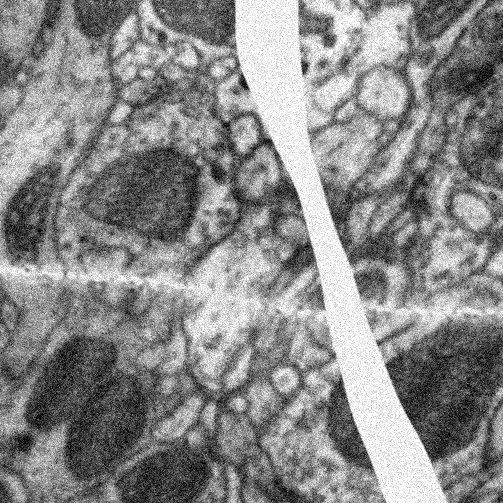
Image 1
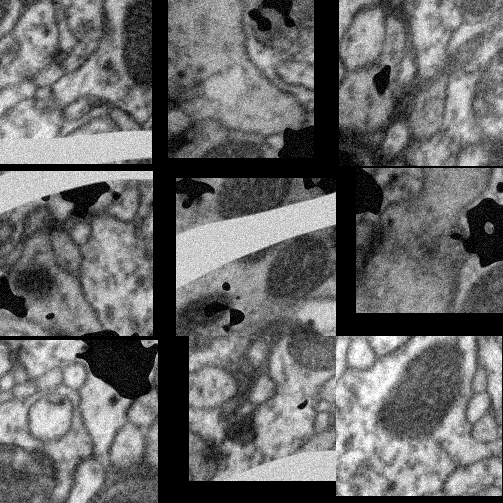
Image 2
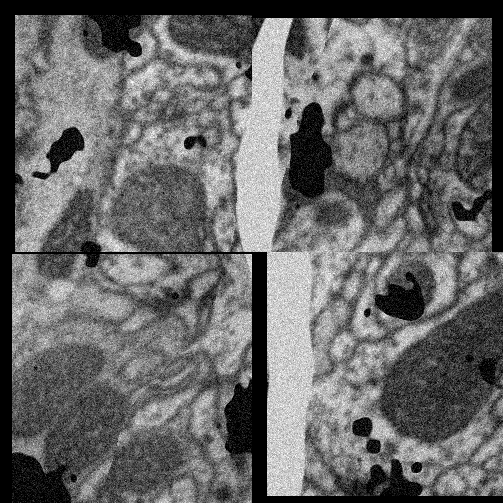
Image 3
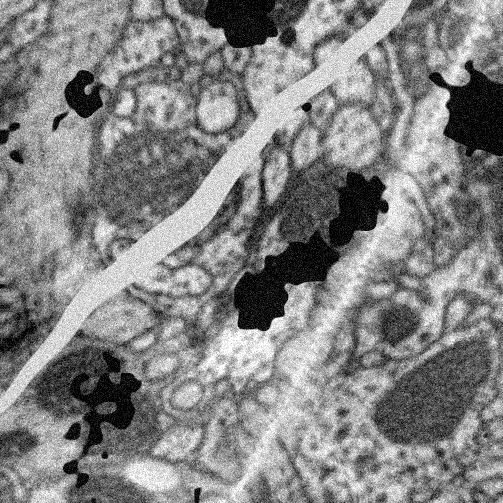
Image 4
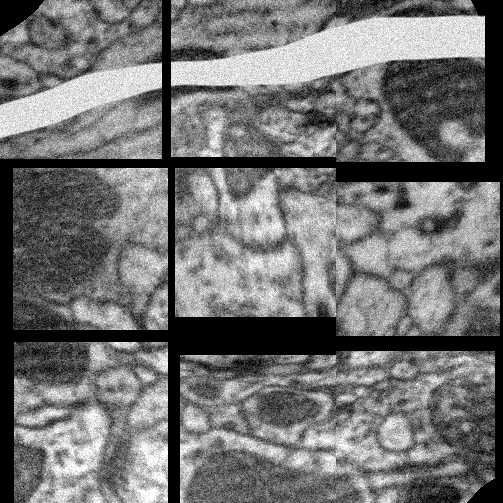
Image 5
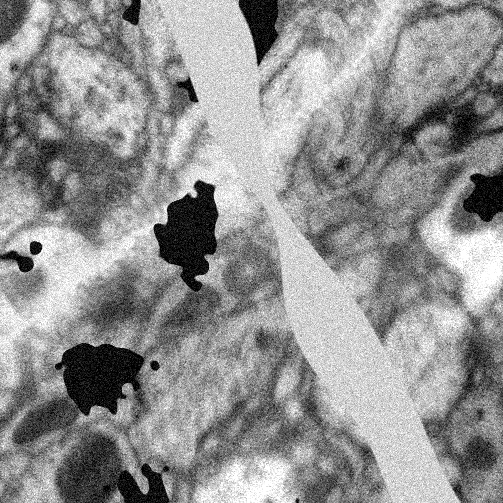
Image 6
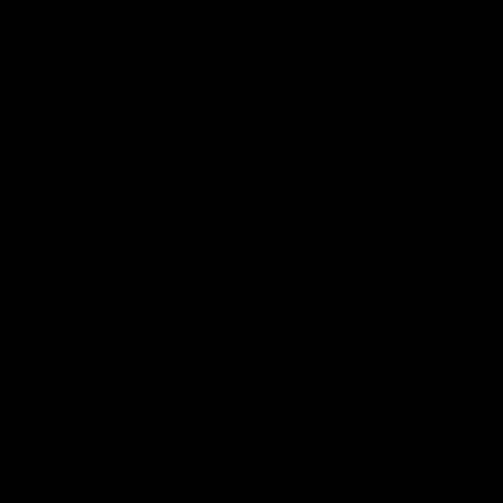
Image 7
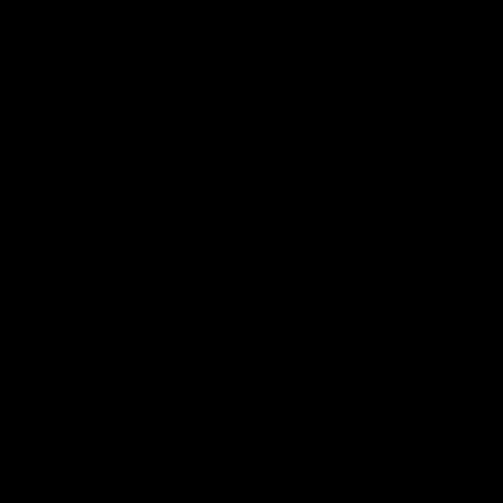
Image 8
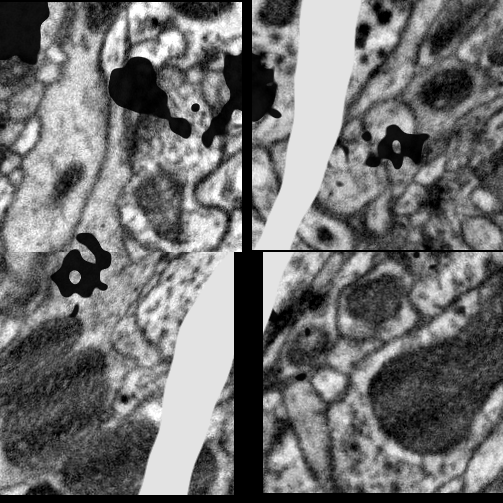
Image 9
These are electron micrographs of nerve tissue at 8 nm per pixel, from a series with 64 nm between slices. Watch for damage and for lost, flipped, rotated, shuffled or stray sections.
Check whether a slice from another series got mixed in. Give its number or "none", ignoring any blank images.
6

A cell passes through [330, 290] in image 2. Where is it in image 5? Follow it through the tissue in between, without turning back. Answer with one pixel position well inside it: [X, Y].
[117, 322]

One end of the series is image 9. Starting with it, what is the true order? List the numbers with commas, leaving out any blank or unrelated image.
9, 5, 1, 3, 4, 2

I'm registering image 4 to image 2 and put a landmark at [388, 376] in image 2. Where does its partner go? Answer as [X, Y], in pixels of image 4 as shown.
[407, 377]

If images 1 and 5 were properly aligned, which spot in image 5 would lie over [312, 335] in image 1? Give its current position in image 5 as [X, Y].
[247, 408]

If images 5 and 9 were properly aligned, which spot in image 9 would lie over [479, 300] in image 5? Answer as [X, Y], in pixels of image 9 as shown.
[426, 76]

